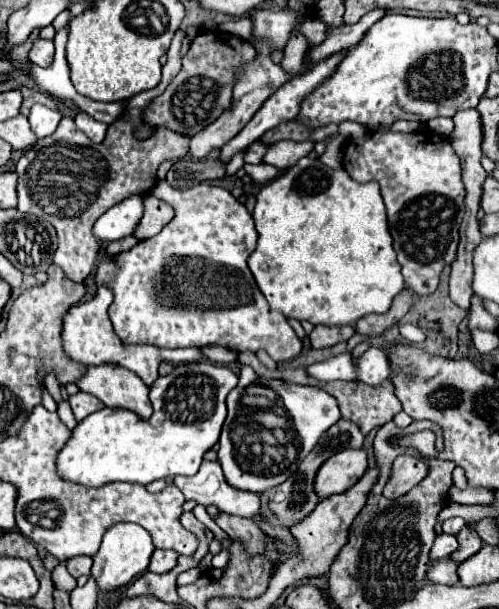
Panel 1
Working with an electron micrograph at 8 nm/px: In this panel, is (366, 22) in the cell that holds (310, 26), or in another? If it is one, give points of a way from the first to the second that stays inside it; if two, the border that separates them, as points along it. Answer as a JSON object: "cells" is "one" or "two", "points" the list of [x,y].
{"cells":"two","points":[[310,47],[312,45],[317,45],[318,43],[324,41],[326,29],[329,26]]}

